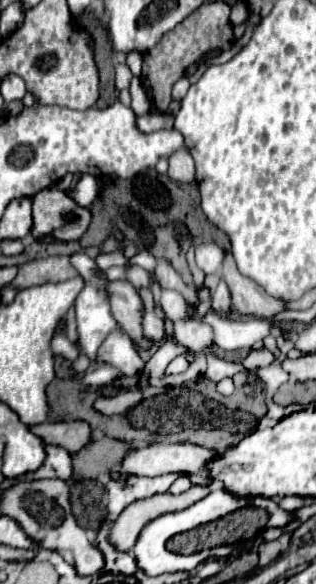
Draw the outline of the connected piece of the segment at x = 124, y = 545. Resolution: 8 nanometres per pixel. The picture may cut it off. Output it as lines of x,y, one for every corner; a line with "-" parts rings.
193,485
189,491
181,493
181,495
171,495
171,493
161,493
161,495
153,495
149,499
143,501
135,501
129,507
125,507
125,511
119,515
119,519
115,521
113,529
111,529
111,543
119,549
119,551
131,551
133,545
137,543
137,537
141,535
141,529
165,515
165,513
177,513
183,511
187,507
191,507
193,503
197,503
199,499
203,499
209,493
209,485

